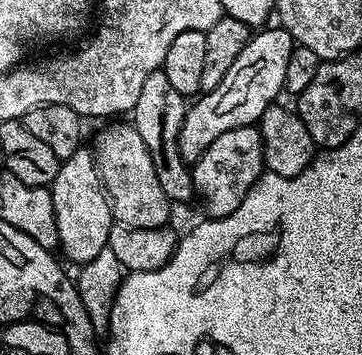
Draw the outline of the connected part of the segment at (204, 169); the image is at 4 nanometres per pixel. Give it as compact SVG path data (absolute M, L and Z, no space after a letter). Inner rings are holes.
M257 124L244 127L232 127L232 131L224 131L224 135L212 143L208 143L208 151L193 162L194 191L197 200L202 200L206 208L205 216L210 219L227 217L244 203L244 195L252 191L254 184L264 172L262 163L262 132Z

